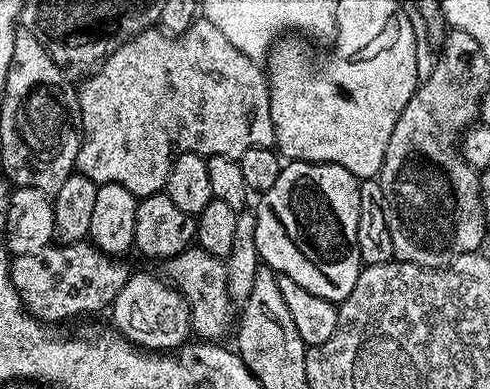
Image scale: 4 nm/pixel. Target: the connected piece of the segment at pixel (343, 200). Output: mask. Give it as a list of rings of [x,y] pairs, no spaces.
[[[290,161],[283,164],[276,183],[261,194],[259,201],[262,202],[256,205],[254,236],[259,258],[275,273],[292,279],[292,283],[300,283],[304,291],[312,291],[312,295],[320,295],[320,299],[335,303],[346,301],[364,268],[356,239],[356,227],[360,223],[359,178],[354,177],[352,171],[344,171],[344,167],[332,163]]]

